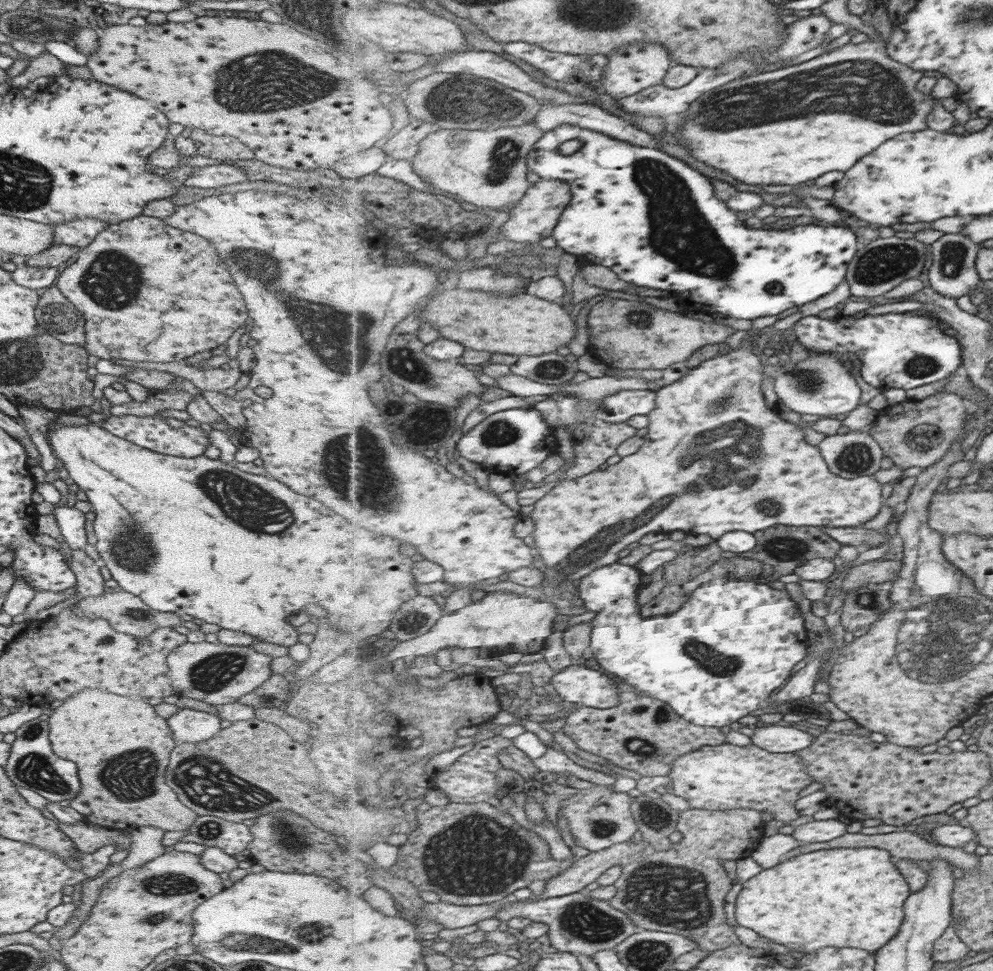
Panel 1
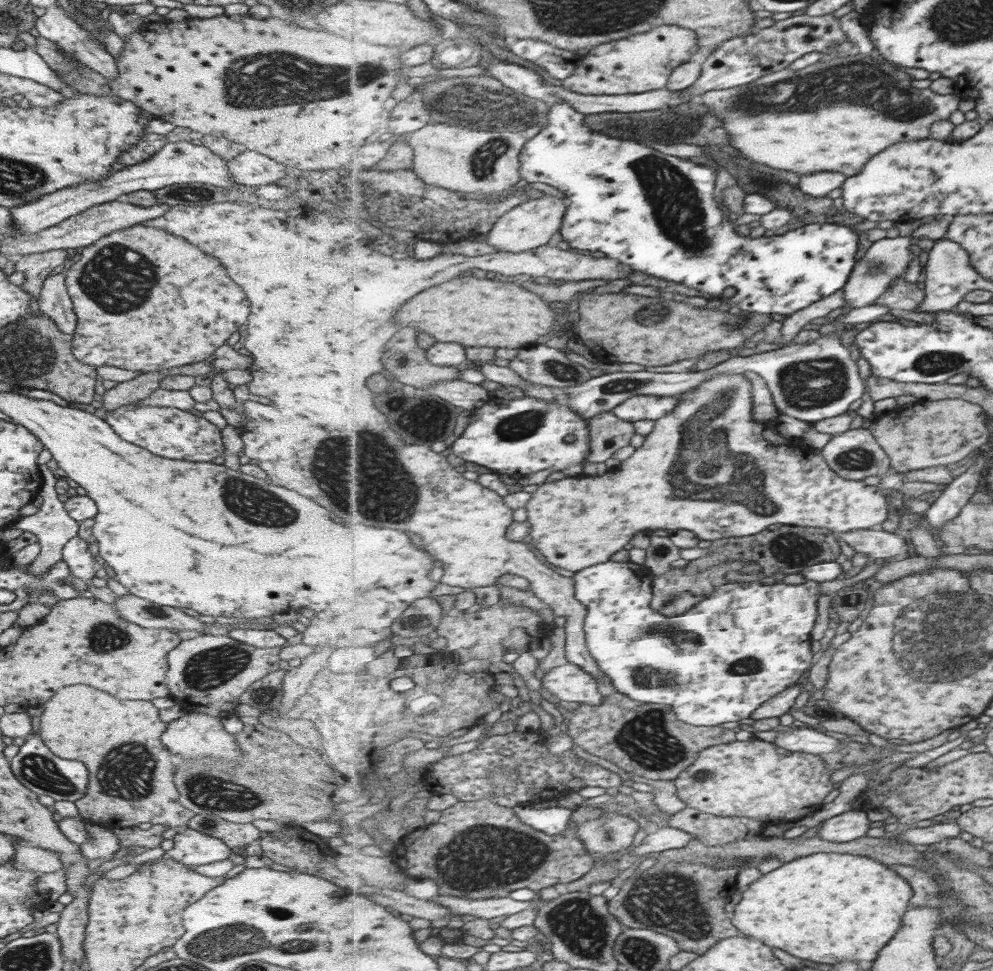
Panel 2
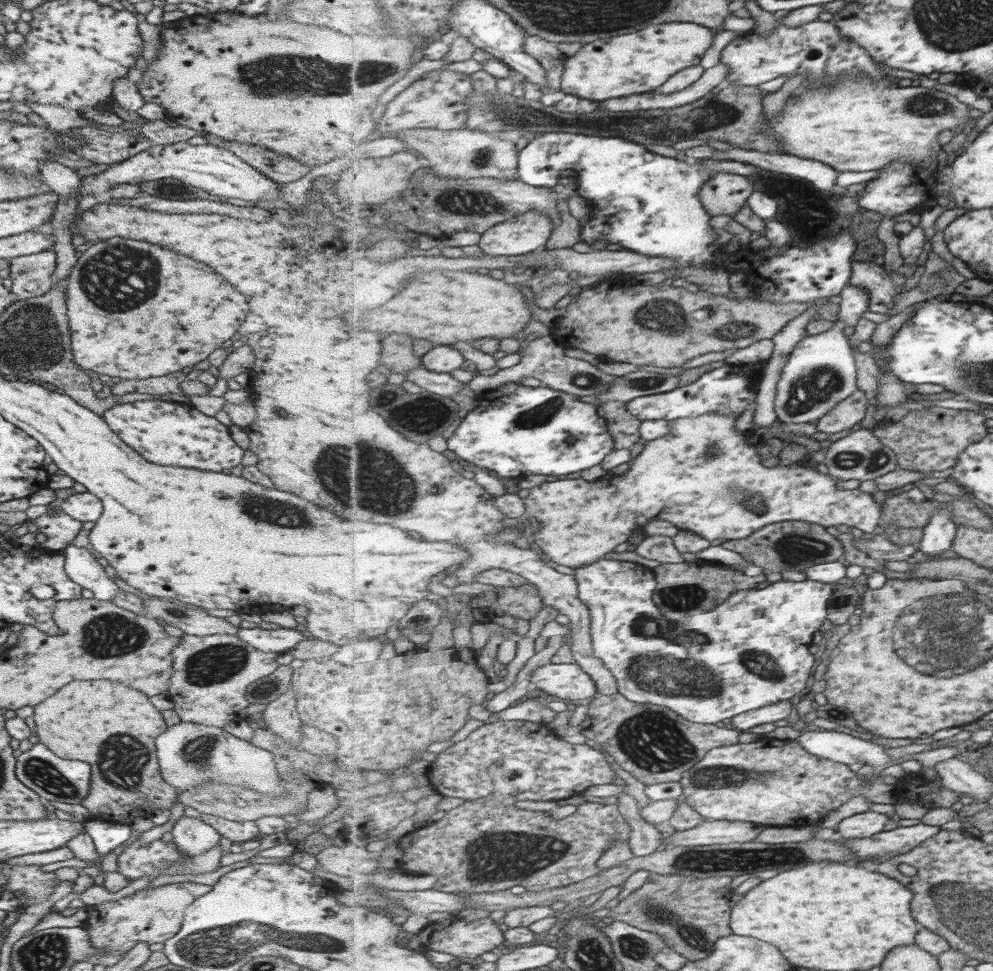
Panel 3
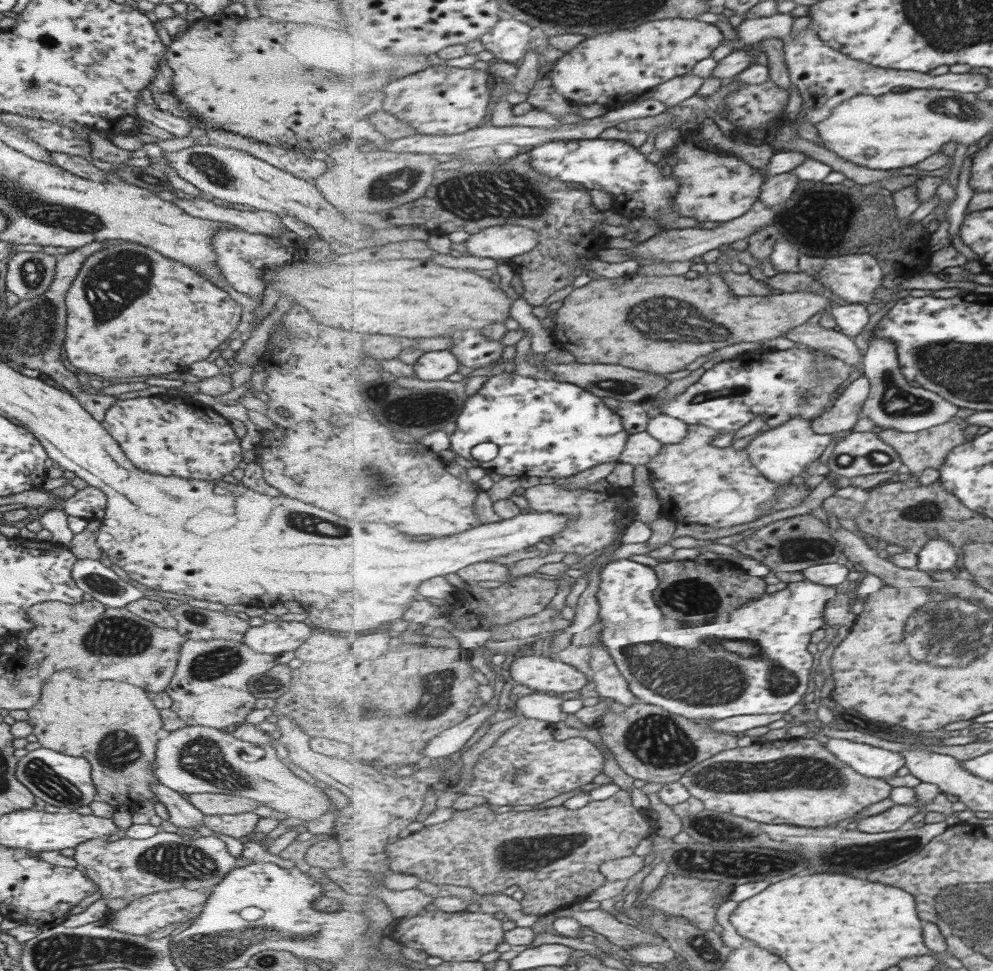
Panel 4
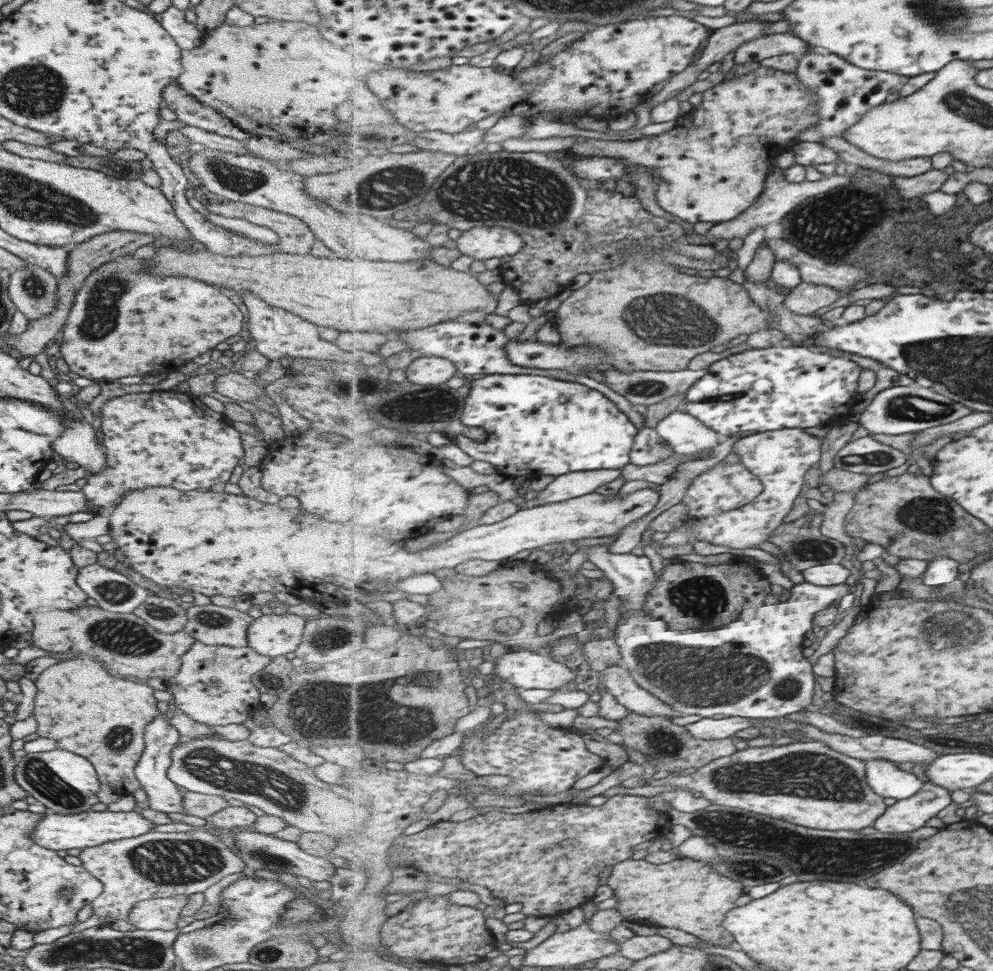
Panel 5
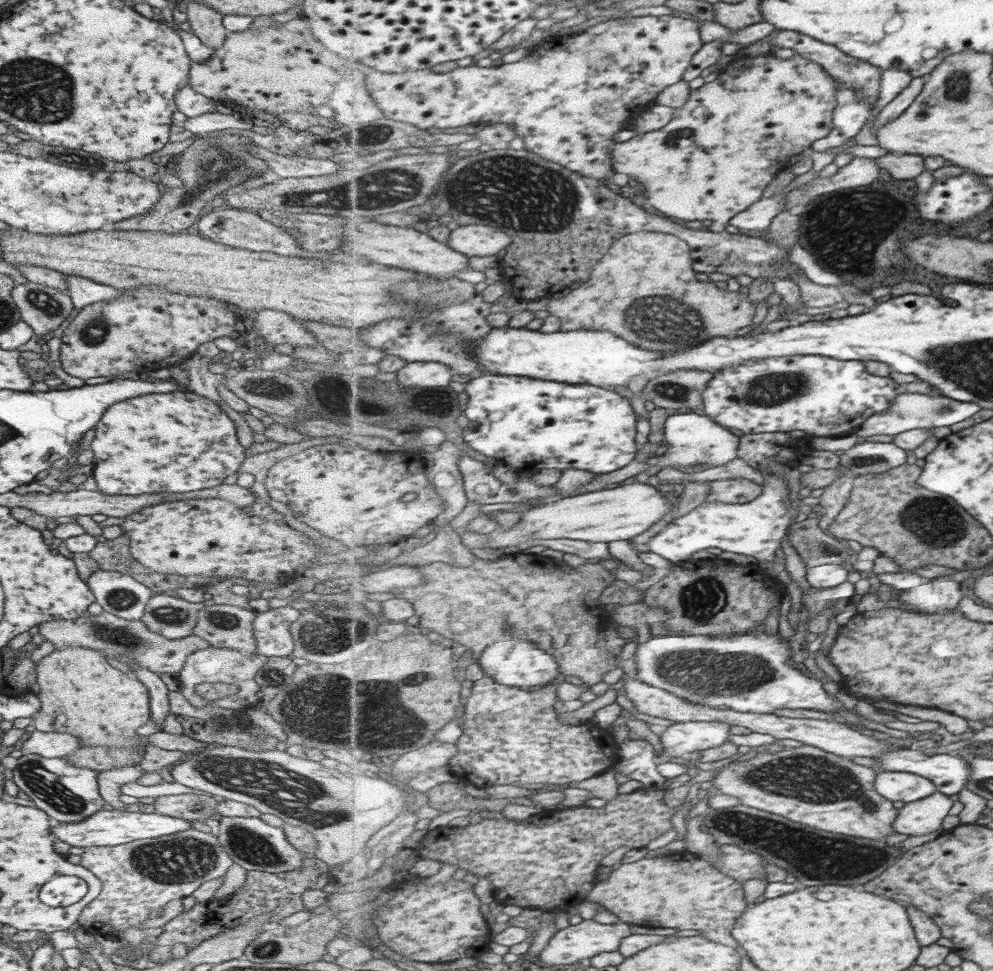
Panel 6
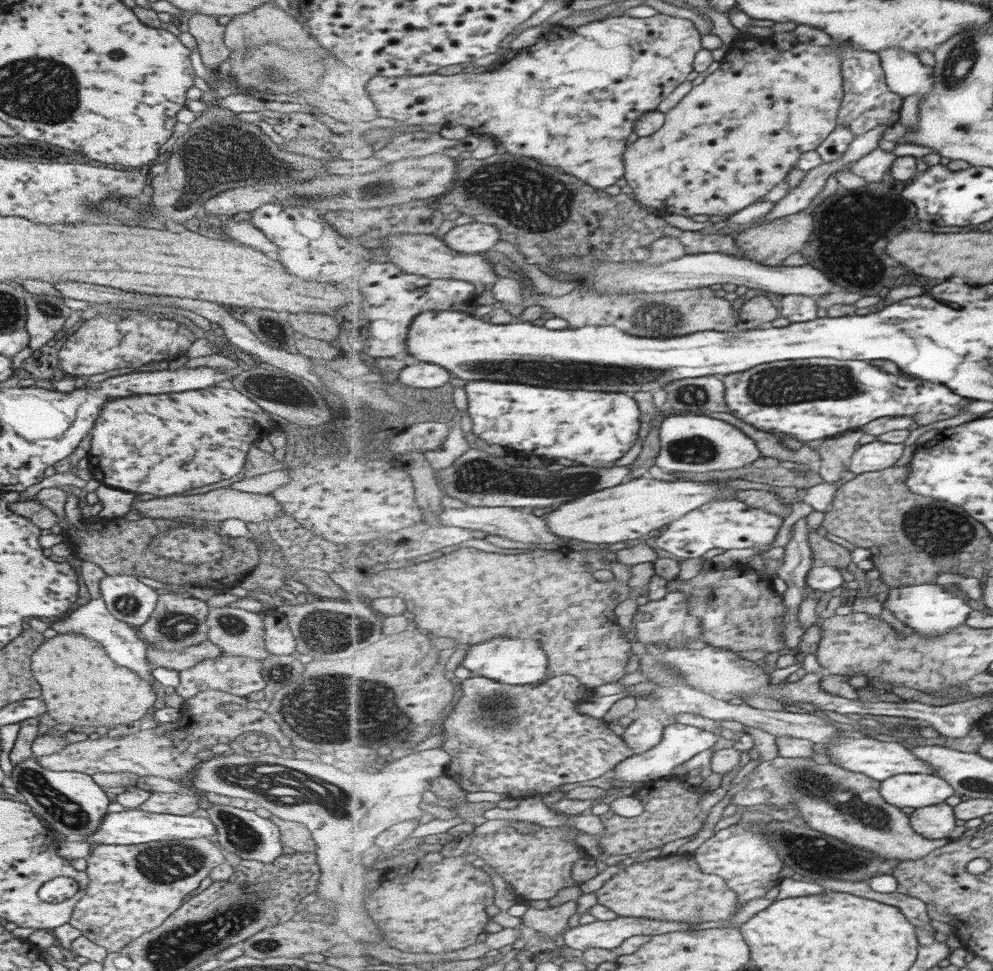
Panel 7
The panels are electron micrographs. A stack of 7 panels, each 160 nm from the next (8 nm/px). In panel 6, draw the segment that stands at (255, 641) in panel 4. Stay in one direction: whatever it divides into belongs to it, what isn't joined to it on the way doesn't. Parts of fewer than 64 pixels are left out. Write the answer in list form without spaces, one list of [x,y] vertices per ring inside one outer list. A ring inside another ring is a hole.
[[[288,604],[256,613],[252,628],[253,637],[256,638],[255,652],[266,657],[290,654],[293,640],[288,628],[300,613]]]

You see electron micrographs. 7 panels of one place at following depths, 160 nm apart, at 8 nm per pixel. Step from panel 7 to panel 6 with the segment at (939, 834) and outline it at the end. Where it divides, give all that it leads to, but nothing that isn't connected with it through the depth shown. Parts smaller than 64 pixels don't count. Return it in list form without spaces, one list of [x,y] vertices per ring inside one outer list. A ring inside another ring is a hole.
[[[939,792],[923,800],[905,803],[894,824],[896,832],[923,836],[935,830],[942,831],[943,820],[950,815],[954,803],[949,796]]]

